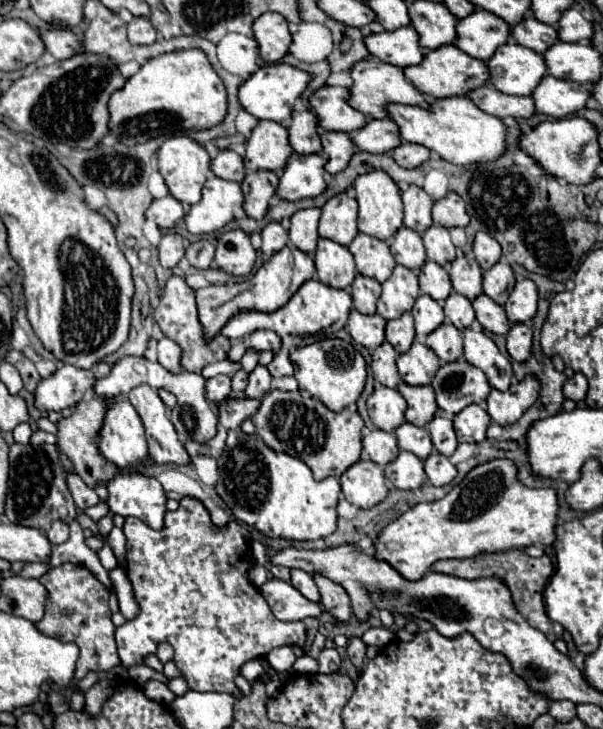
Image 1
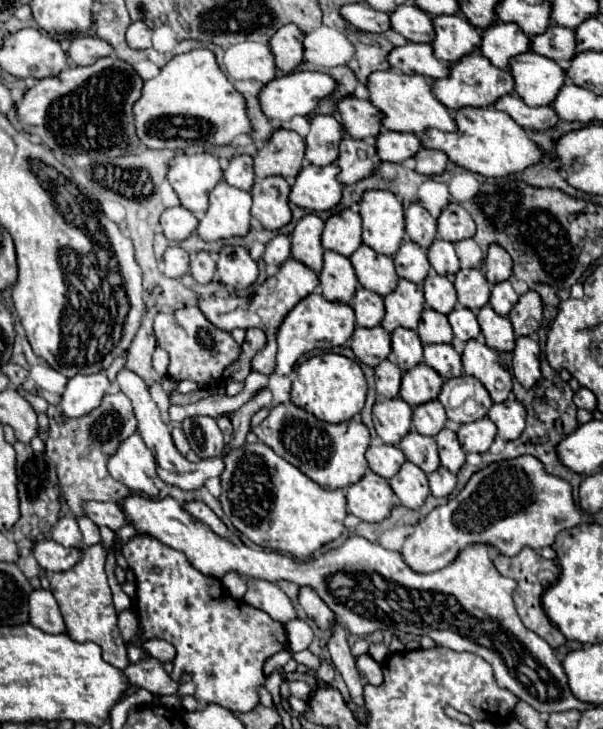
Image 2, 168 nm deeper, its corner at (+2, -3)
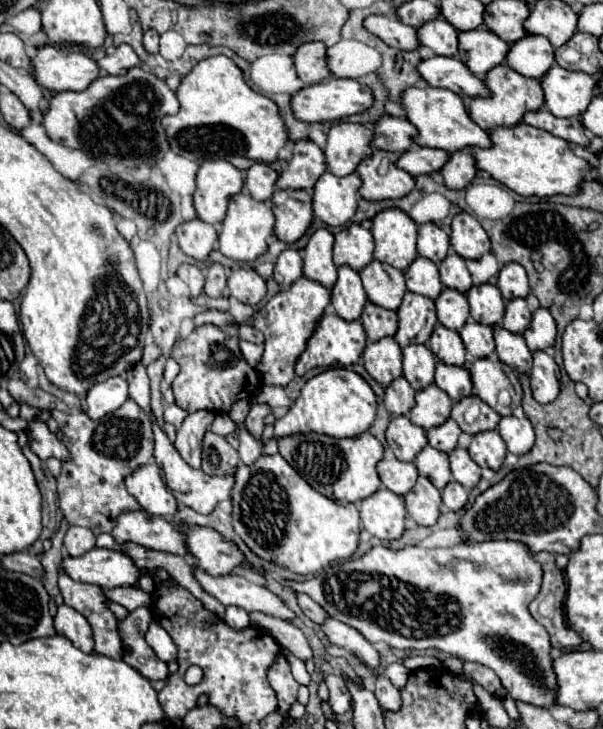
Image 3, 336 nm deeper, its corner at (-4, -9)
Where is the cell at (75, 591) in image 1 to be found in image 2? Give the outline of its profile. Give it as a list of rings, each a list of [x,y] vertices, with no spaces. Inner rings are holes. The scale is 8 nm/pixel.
[[[102,544],[88,546],[70,570],[66,572],[54,572],[49,575],[50,591],[54,594],[59,605],[66,634],[74,642],[94,642],[102,648],[102,658],[112,664],[118,670],[124,670],[128,666],[126,656],[126,644],[120,636],[118,624],[116,624],[116,612],[112,606],[112,592],[106,578],[106,548]]]

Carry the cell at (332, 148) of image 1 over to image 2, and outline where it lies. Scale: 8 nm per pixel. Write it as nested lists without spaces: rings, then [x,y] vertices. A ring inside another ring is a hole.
[[[344,136],[338,150],[340,150],[340,154],[338,154],[336,164],[340,166],[340,174],[338,174],[340,184],[358,182],[358,180],[370,176],[372,168],[376,164],[380,164],[380,160],[376,156],[376,148],[364,140],[354,140],[350,136]],[[358,152],[364,152],[364,158],[360,158]]]

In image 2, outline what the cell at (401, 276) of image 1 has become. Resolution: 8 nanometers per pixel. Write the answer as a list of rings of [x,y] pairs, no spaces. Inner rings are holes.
[[[400,278],[396,290],[384,296],[384,306],[386,306],[386,314],[382,320],[382,328],[386,332],[392,332],[398,326],[416,330],[420,322],[420,312],[424,310],[422,286],[406,278]]]

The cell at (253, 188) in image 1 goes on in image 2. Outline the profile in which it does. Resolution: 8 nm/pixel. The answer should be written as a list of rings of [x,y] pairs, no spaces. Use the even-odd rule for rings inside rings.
[[[268,176],[258,180],[252,194],[252,216],[268,230],[278,230],[290,222],[288,208],[290,184],[282,176]]]

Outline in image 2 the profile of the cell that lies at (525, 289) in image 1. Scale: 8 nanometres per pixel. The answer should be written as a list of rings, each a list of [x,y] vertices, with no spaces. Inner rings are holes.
[[[526,292],[520,296],[520,300],[514,304],[514,308],[508,314],[512,328],[516,332],[516,336],[530,336],[532,332],[536,332],[540,326],[528,326],[530,320],[534,322],[542,322],[542,300],[538,296],[538,292]]]

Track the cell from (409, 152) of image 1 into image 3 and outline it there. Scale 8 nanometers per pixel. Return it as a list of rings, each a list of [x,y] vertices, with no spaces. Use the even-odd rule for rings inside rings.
[[[458,150],[456,154],[450,154],[448,166],[444,166],[444,170],[440,170],[440,174],[444,176],[444,182],[450,190],[462,190],[478,174],[476,160],[468,150]]]

